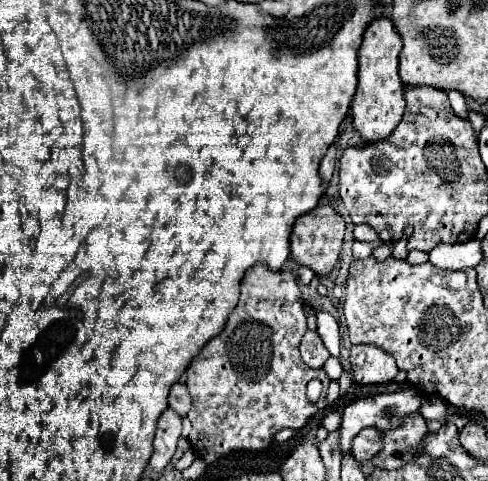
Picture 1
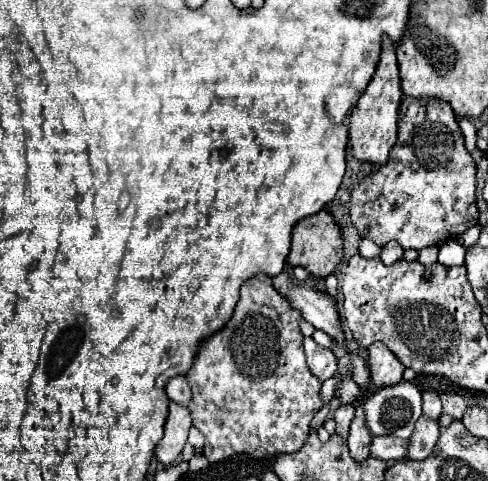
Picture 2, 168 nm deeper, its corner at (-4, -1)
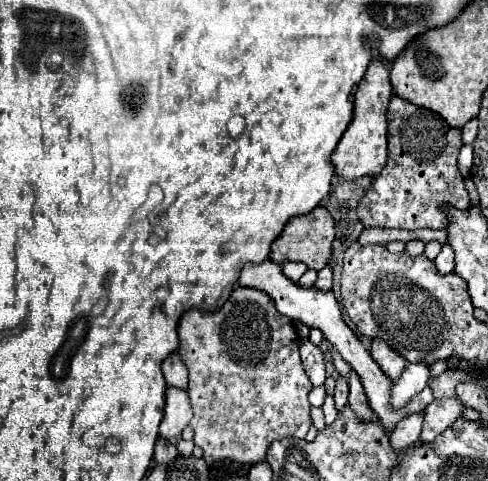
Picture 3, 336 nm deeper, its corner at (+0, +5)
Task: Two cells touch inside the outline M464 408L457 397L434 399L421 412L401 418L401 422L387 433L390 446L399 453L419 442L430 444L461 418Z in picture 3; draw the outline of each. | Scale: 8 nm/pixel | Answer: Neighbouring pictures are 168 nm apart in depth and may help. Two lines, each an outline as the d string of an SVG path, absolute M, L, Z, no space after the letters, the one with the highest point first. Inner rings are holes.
M457 397L434 399L426 409L421 410L423 426L419 441L424 444L435 441L435 438L443 434L448 427L453 426L456 419L461 418L464 408Z
M423 413L405 415L401 422L387 433L392 449L399 453L405 451L407 447L419 443L420 433L423 426Z

